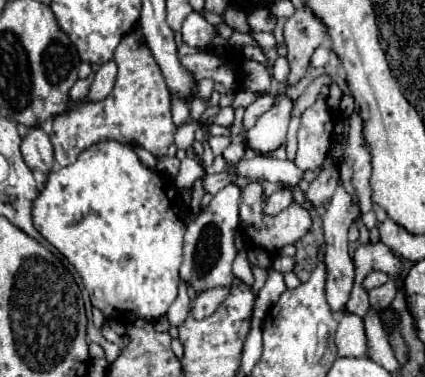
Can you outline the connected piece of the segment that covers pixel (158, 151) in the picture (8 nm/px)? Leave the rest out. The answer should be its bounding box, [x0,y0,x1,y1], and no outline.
[50,31,176,165]

